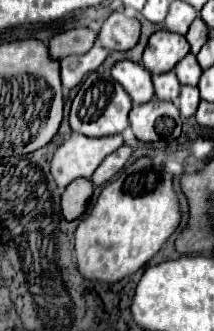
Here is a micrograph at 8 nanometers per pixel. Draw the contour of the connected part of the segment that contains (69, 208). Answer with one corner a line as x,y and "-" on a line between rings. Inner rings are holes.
77,178
73,180
63,196
61,196
61,212
67,220
75,220
77,216
81,216
85,212
87,200
93,194
93,184
89,178

